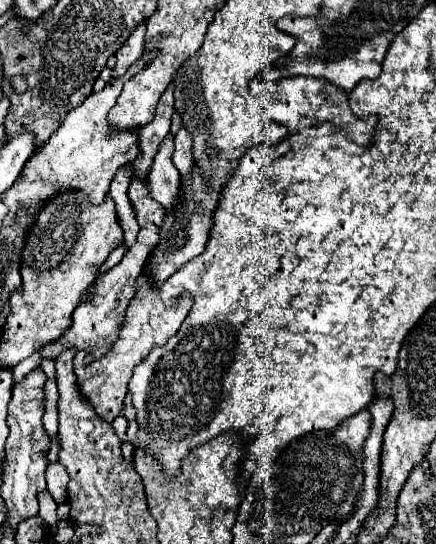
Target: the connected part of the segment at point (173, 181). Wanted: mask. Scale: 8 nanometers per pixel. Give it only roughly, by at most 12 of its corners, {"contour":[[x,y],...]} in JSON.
{"contour":[[167,135],[147,175],[151,197],[165,209],[179,201],[173,137]]}

